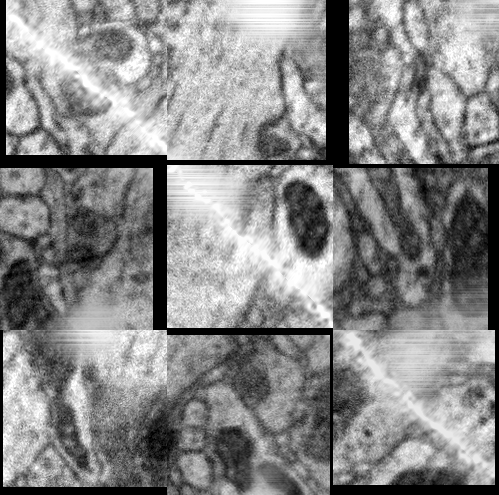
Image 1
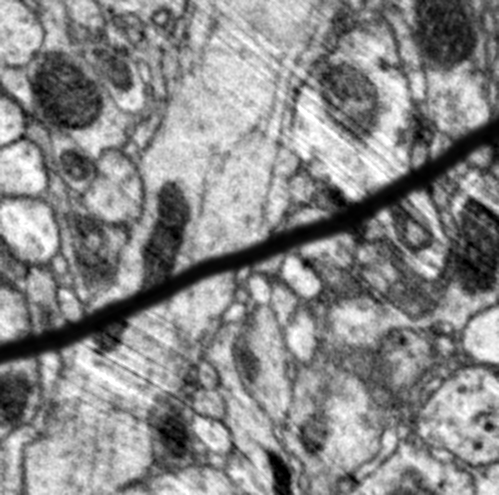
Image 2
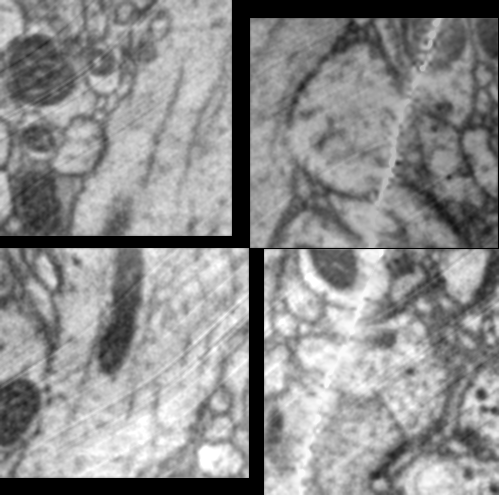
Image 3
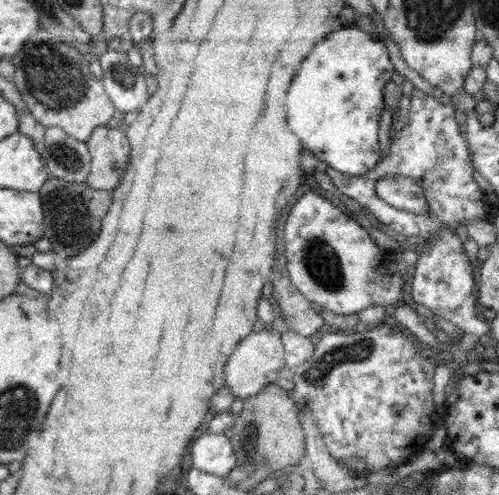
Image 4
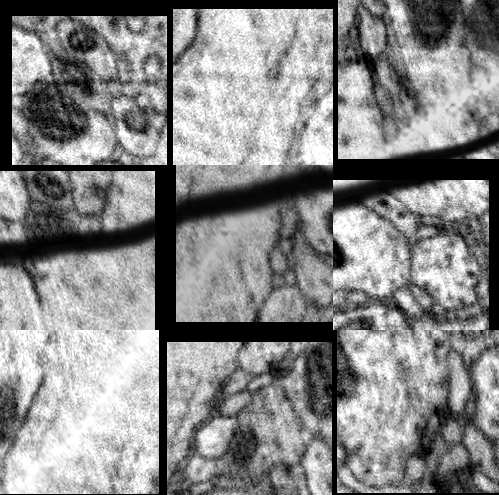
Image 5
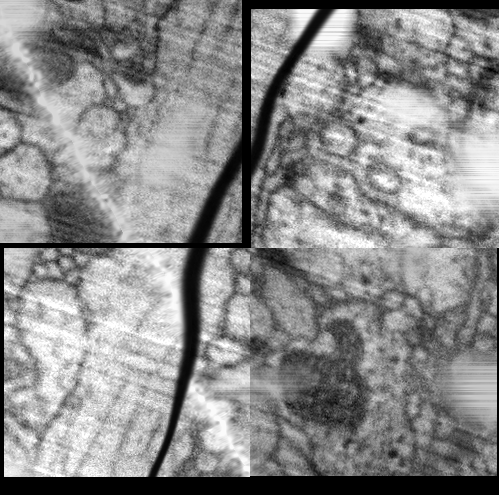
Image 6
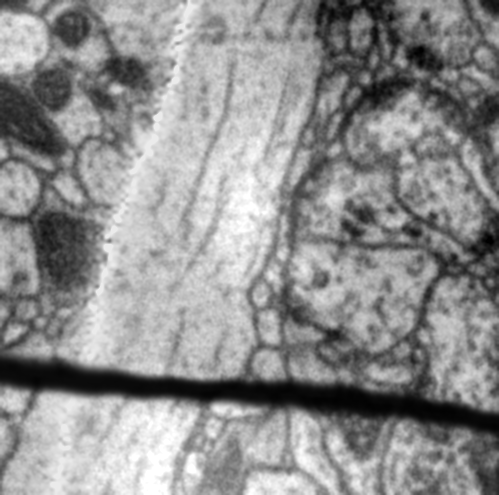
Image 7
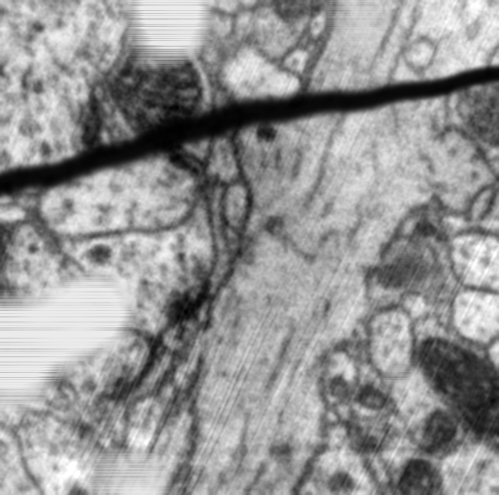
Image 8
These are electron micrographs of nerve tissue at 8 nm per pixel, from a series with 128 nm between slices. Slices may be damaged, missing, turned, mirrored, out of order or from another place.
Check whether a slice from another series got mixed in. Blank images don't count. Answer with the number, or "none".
none

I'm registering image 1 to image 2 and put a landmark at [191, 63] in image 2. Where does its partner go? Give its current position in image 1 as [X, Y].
[192, 36]

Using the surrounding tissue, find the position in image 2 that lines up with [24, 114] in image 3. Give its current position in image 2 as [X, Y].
[53, 136]

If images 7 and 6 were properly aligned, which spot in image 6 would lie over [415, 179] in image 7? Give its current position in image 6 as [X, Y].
[400, 166]

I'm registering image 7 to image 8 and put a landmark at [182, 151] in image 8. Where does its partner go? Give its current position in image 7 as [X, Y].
[309, 329]

